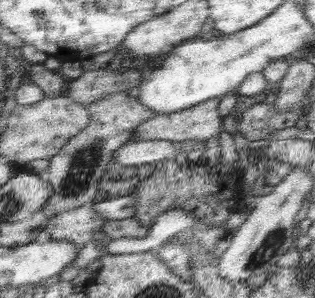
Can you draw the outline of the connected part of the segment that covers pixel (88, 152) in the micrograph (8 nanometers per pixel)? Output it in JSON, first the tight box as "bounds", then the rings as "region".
{"bounds":[30,92,158,242],"region":[[[126,92],[113,93],[96,100],[86,107],[88,125],[84,130],[70,138],[62,149],[50,158],[50,166],[45,171],[45,178],[52,188],[52,195],[45,203],[43,210],[48,211],[46,220],[39,226],[30,230],[30,242],[38,237],[40,229],[48,225],[52,217],[58,213],[78,209],[84,205],[92,205],[92,199],[96,197],[101,178],[111,166],[114,150],[122,147],[132,137],[132,130],[142,121],[158,115],[154,111],[142,105],[138,99]]]}

